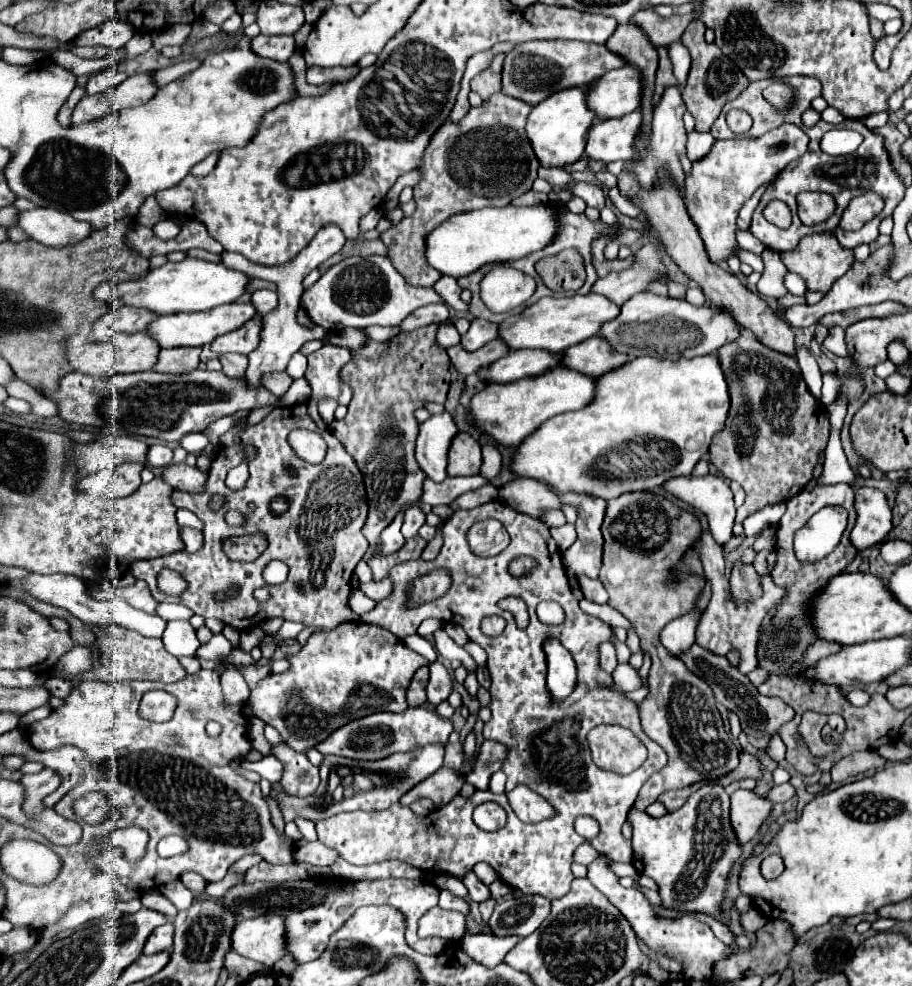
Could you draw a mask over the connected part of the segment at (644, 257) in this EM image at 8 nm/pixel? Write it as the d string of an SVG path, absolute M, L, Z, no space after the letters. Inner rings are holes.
M643 245L637 251L637 263L619 273L609 273L603 279L597 279L591 287L591 293L607 295L607 299L615 305L623 305L629 297L643 291L649 281L657 281L659 275L665 275L665 267L661 263L661 255L655 245Z

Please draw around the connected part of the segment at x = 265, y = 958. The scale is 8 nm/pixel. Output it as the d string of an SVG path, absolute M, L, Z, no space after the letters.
M259 915L253 919L239 919L231 933L231 949L247 959L255 959L255 961L267 963L267 967L273 967L275 961L279 961L287 953L283 917L281 915Z

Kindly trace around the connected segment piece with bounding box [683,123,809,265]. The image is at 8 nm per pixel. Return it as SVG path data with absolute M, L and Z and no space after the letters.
M783 123L781 127L767 131L761 137L735 137L727 141L715 141L711 151L691 165L683 181L683 201L691 221L695 223L707 255L713 263L737 257L735 239L735 219L741 205L767 181L771 181L787 163L799 159L807 153L809 137L805 131L793 123Z

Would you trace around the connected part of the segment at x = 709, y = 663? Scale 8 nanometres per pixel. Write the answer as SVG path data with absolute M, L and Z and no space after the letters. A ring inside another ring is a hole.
M691 645L687 651L681 653L681 661L687 665L689 671L693 671L713 689L717 703L723 703L729 711L733 711L739 717L741 729L745 735L755 735L755 737L775 735L783 723L787 723L795 717L795 711L781 699L759 695L759 691L749 683L749 679L743 673L739 673L739 669L731 667L725 657L703 651L703 647L699 647L699 645Z

